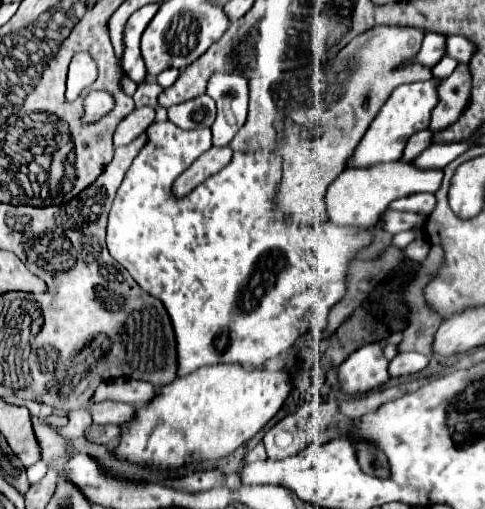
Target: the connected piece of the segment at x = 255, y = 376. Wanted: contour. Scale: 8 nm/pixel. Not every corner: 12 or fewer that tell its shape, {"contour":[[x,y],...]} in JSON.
{"contour":[[210,365],[136,409],[116,455],[230,455],[282,409],[288,371]]}

